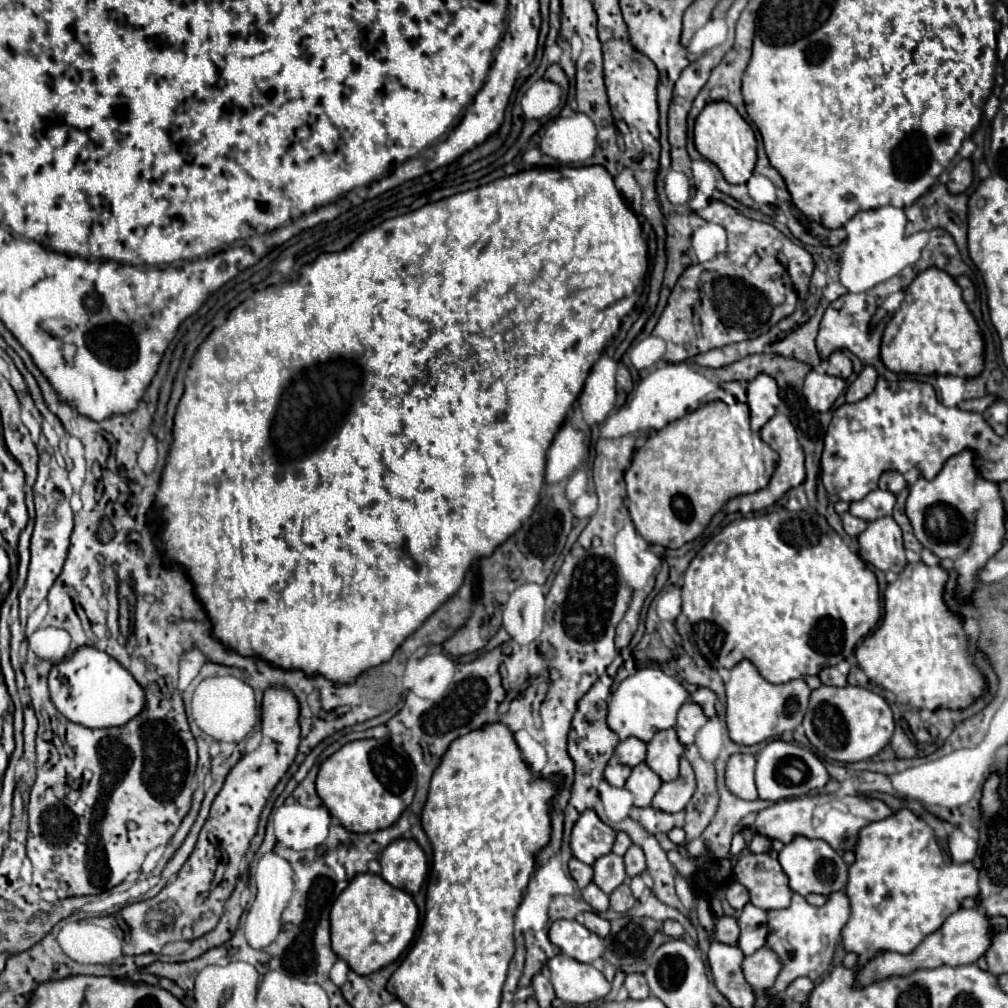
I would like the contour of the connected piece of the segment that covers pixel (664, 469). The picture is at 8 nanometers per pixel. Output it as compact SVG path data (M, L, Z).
M724 401L706 403L686 417L672 421L670 425L666 425L666 429L656 431L640 449L634 451L632 465L624 473L628 511L634 527L648 543L658 543L666 549L678 549L702 535L710 519L722 509L728 499L766 487L777 461L778 454L761 439L758 432L752 431L750 411L746 403L736 402L730 406Z

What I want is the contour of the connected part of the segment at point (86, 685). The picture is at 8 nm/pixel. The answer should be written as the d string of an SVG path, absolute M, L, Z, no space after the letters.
M82 645L70 659L54 663L48 675L48 687L52 703L64 717L90 729L120 727L136 717L146 701L134 677L114 657L90 645Z

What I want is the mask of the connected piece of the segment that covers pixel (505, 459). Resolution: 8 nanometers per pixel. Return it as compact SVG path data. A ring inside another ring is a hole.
M560 165L556 169L534 167L528 171L520 171L516 175L496 179L488 185L464 193L456 193L448 199L428 203L412 213L386 219L378 227L356 237L352 245L348 245L346 249L336 253L322 253L312 263L306 263L300 269L300 277L296 281L268 285L266 289L248 295L236 309L230 311L224 325L216 327L194 353L194 359L184 379L184 395L180 397L174 415L170 453L156 491L156 505L160 509L158 513L160 549L164 555L164 563L166 567L178 565L186 573L190 583L194 583L196 601L202 605L202 609L206 609L206 613L210 613L210 621L214 621L212 637L218 637L222 645L230 645L230 649L234 649L236 653L254 653L254 657L262 657L262 661L270 661L270 665L282 665L282 669L302 669L302 673L322 673L322 677L334 681L334 685L350 685L350 681L354 681L358 673L364 673L374 665L382 665L390 661L398 645L402 645L402 641L410 637L410 633L414 633L418 625L422 625L422 621L430 617L430 613L434 613L450 597L454 597L472 561L480 557L490 557L490 553L494 553L494 549L498 549L498 545L502 545L502 541L506 541L510 533L516 533L522 527L522 523L532 515L544 485L546 451L556 431L566 421L568 409L580 395L592 365L598 361L602 349L618 331L624 315L636 305L638 293L642 293L644 289L646 269L648 269L648 245L646 239L642 237L640 221L630 209L630 205L624 201L620 191L616 189L612 175L600 165L590 165L590 167Z

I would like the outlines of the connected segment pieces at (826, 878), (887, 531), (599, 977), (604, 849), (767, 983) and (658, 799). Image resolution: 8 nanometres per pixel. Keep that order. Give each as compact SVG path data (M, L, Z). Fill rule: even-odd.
M798 835L798 837L794 837L794 841L784 845L784 849L778 853L778 861L790 879L790 889L800 895L810 895L810 893L830 895L834 891L844 889L846 879L848 879L848 865L822 839L808 839L808 837Z
M888 515L878 521L870 521L866 531L858 535L860 557L880 571L900 573L906 567L902 531L898 523Z
M564 953L552 957L548 961L548 969L556 997L560 997L564 1003L586 1005L606 997L610 991L610 983L596 967L580 963Z
M588 809L578 817L578 821L572 827L570 847L576 859L580 859L586 865L592 865L598 857L612 851L614 837L616 831L602 823L592 809Z
M762 947L744 959L742 969L748 983L758 991L770 989L774 985L776 975L782 969L782 963L778 961L778 957L774 957L774 951L770 947Z
M682 757L678 779L662 783L662 787L658 789L658 793L652 799L652 807L666 811L666 813L682 811L686 807L686 803L690 801L690 797L694 795L694 789L696 789L694 771L692 771L688 759Z

